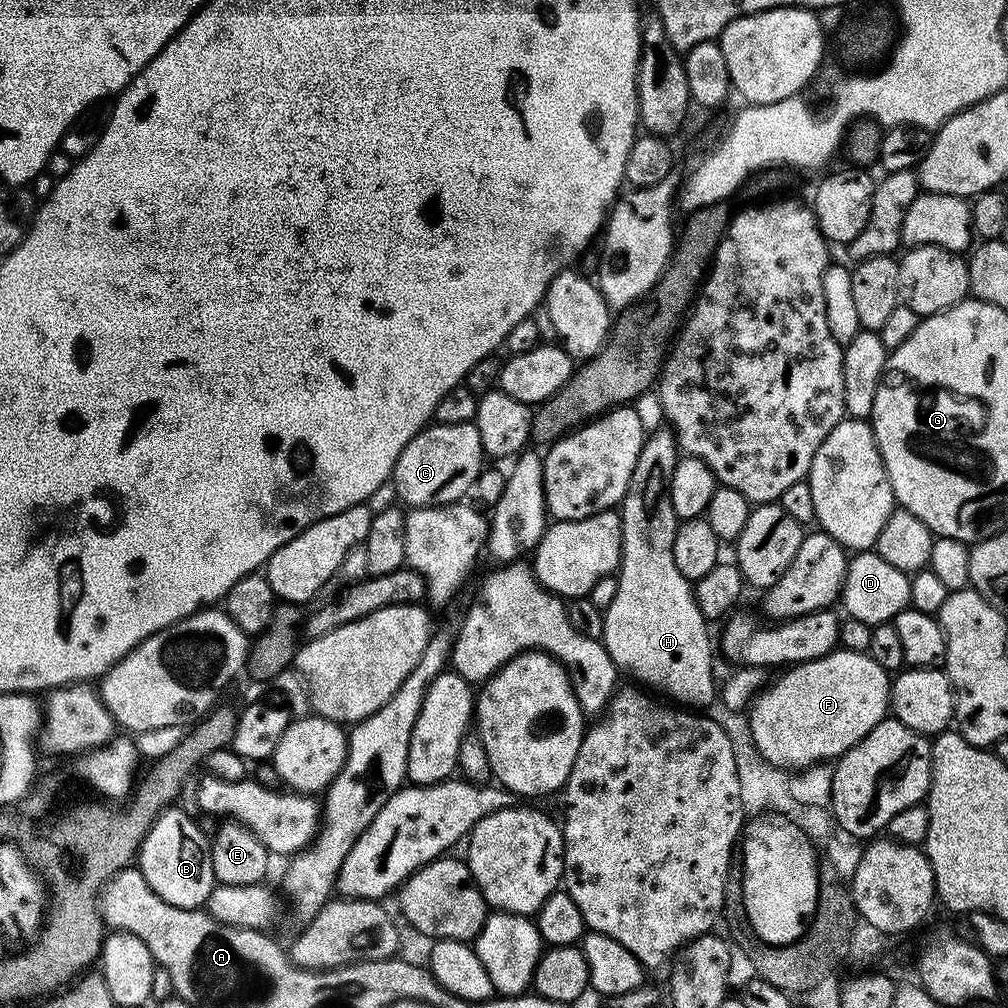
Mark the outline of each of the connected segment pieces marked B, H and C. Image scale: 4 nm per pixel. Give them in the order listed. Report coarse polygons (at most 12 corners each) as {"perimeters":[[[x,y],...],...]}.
{"perimeters":[[[179,807],[151,821],[138,867],[170,906],[203,909],[209,837]],[[647,433],[619,505],[602,643],[669,701],[718,696],[709,621],[674,566],[676,434]],[[475,423],[426,426],[391,479],[408,506],[463,501],[486,461]]]}

